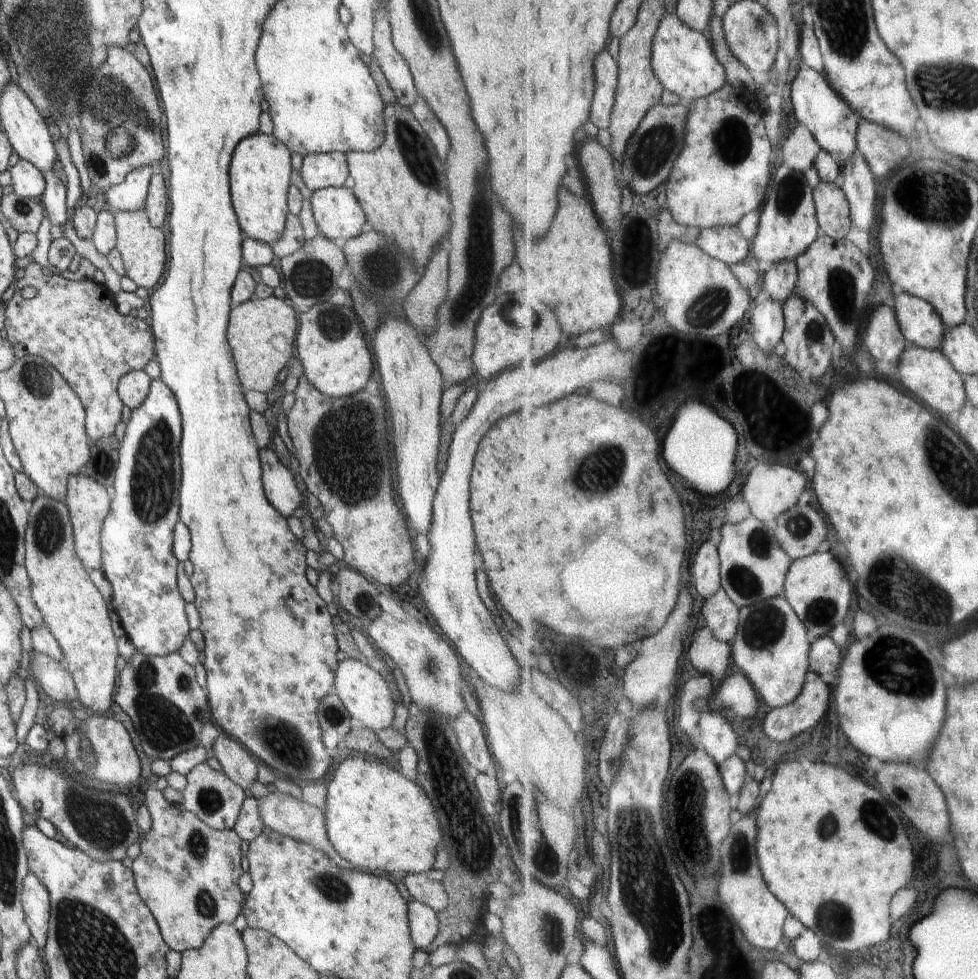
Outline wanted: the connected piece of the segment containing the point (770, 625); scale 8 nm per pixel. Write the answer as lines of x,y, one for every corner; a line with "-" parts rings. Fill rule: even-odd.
785,595
741,609
740,628
733,643
733,658
757,692
773,709
784,708
800,698
811,670
811,630

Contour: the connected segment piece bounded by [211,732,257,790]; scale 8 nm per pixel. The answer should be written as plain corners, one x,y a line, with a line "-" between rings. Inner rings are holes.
218,733
211,747
211,754
216,756
222,771
242,790
249,789
257,780
257,764
248,750
228,734

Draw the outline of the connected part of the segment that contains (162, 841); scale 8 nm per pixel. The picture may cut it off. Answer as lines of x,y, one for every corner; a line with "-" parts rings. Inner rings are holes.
156,786
147,789
145,796
152,828
148,832
141,831
139,838
141,852
130,866
136,888
155,918
164,942
176,952
190,949
197,951
213,928
220,923
232,924
242,912
246,897
238,887
238,878
243,874
240,866
242,840
234,829
222,830
222,832
212,830
200,818
196,818
196,814
192,814
181,804
168,802

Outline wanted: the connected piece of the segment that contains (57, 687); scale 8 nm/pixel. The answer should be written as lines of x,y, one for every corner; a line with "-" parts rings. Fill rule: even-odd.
34,653
30,673
50,698
60,700
60,702
77,699
77,690
72,675
67,667
55,658

